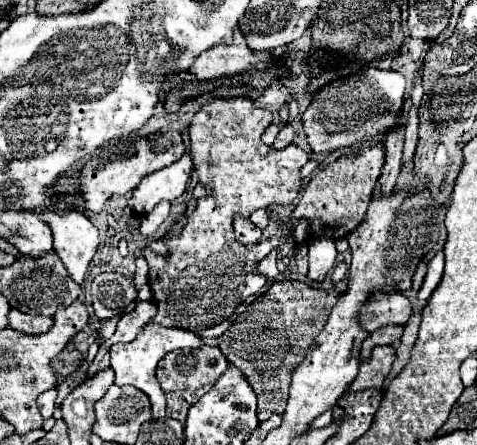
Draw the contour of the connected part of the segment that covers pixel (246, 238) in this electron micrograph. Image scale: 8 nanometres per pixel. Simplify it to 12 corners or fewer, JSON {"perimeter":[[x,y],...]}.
{"perimeter":[[236,217],[234,237],[244,247],[256,245],[262,229]]}

